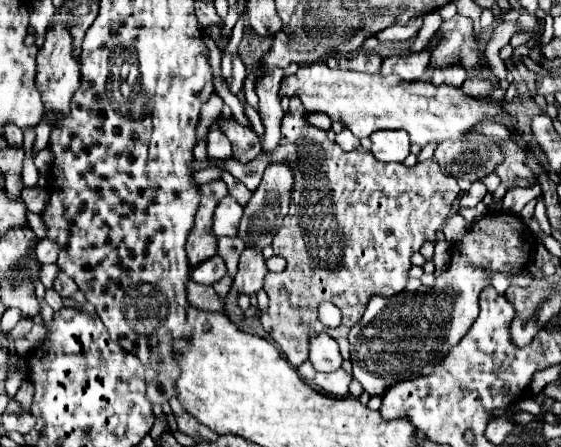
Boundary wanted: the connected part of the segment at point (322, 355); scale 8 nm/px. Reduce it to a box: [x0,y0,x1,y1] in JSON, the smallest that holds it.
[309,332,341,372]

